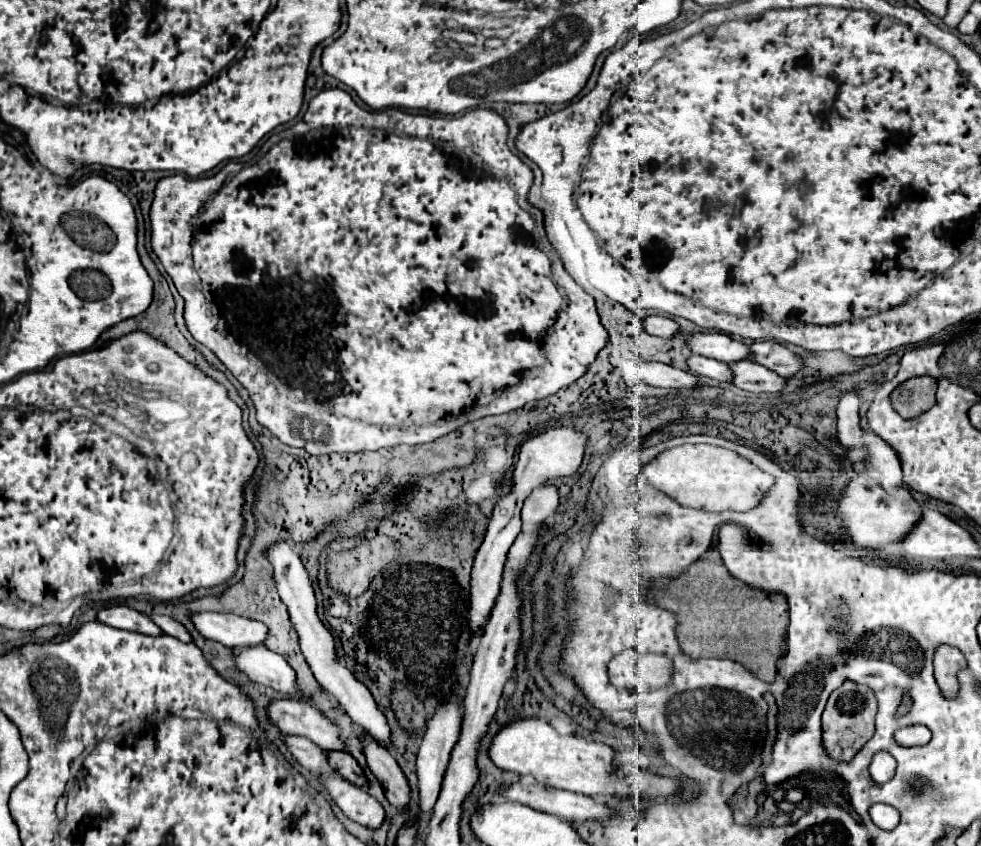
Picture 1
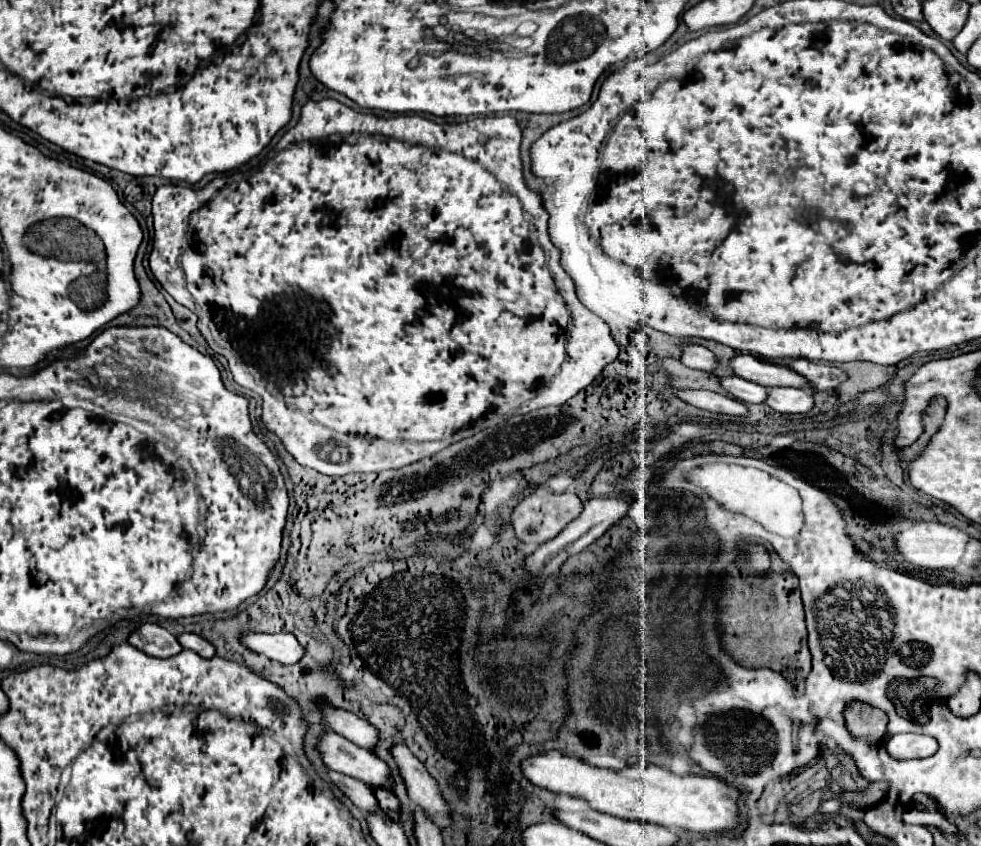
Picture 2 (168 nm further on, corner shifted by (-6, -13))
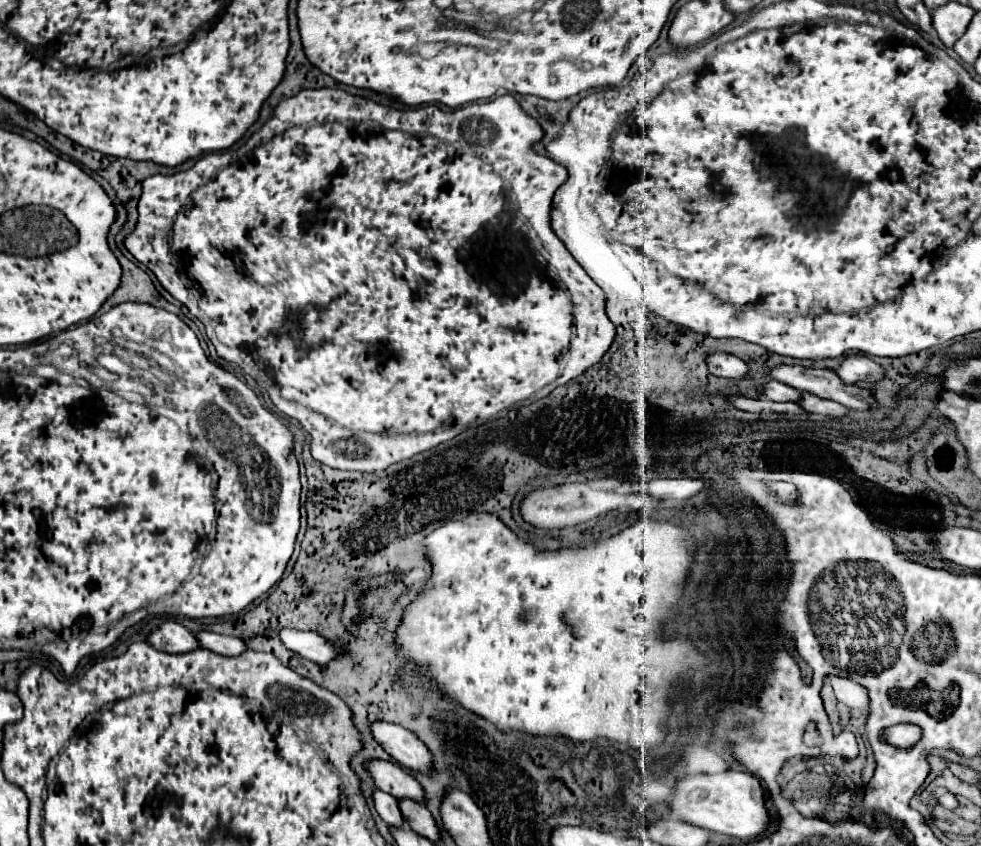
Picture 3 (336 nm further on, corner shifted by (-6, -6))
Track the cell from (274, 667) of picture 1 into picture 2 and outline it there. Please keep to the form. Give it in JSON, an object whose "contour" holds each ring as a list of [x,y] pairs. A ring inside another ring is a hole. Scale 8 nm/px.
{"contour":[[[320,703],[318,705],[324,721],[328,723],[330,729],[346,737],[348,741],[356,743],[362,749],[374,749],[380,743],[380,733],[374,725],[370,725],[366,719],[354,715],[354,713],[344,713],[342,709],[328,709],[328,705]]]}

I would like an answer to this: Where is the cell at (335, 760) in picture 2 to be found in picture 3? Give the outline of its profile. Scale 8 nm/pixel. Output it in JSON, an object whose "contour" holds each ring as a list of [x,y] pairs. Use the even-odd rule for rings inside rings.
{"contour":[[[372,758],[364,764],[364,768],[368,770],[368,774],[382,792],[388,792],[396,798],[412,798],[424,802],[424,792],[416,778],[396,762]]]}

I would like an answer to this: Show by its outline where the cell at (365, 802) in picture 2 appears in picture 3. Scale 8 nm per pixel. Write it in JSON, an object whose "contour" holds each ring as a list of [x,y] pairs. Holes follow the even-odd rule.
{"contour":[[[372,788],[372,798],[374,798],[376,812],[380,814],[380,818],[388,826],[402,826],[404,824],[404,818],[402,818],[402,814],[398,810],[396,798],[392,798],[390,794],[384,794],[380,788]]]}

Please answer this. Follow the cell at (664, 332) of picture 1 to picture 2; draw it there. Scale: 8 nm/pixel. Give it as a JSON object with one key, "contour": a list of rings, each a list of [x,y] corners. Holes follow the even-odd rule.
{"contour":[[[686,345],[684,351],[682,351],[680,361],[686,367],[700,369],[700,371],[714,371],[720,365],[716,355],[712,351],[708,351],[706,347],[700,347],[700,345]]]}

